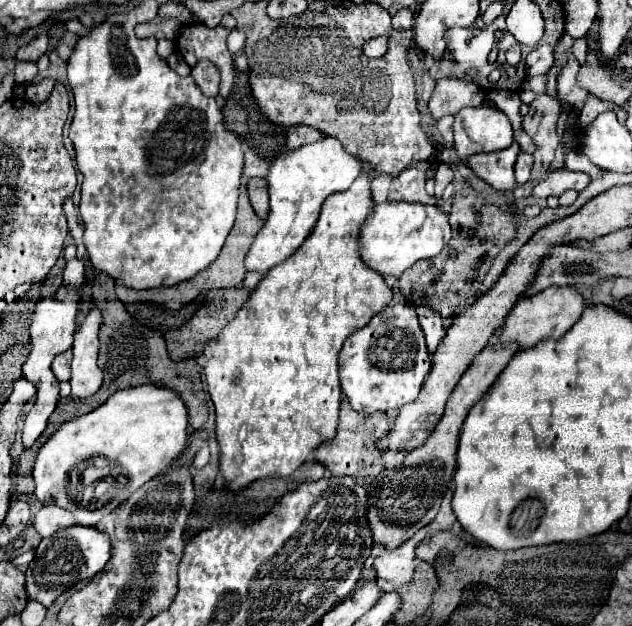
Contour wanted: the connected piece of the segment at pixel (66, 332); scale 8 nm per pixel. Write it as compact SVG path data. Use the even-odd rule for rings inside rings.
M61 286L54 294L54 297L46 297L46 299L40 299L36 303L36 311L32 315L32 325L30 325L30 343L32 343L32 351L28 355L28 361L24 363L22 371L24 371L24 377L36 385L38 393L36 393L36 403L34 407L30 409L30 413L26 415L24 419L24 431L22 431L22 441L24 441L24 447L32 447L34 441L40 437L40 433L46 429L46 423L48 423L48 417L52 415L52 411L56 409L58 405L58 379L54 377L52 369L50 369L50 363L52 359L62 353L62 351L68 351L72 347L72 335L76 331L76 313L78 313L78 303L80 296L78 291L69 290L64 286Z

